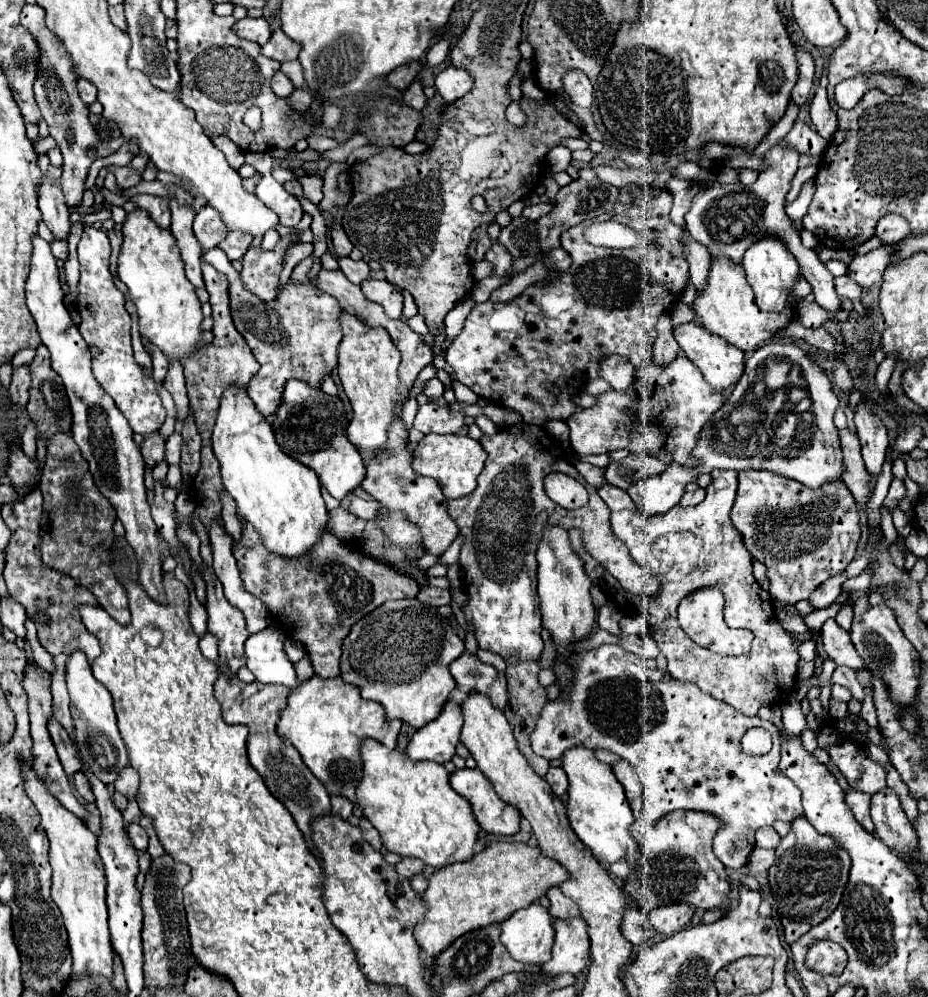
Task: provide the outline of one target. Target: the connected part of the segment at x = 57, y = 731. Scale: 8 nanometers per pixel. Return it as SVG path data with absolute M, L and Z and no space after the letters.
M52 718L50 720L50 736L52 736L52 742L54 742L54 748L58 752L58 758L60 758L60 764L68 776L68 780L72 782L74 780L74 774L78 770L82 770L82 760L78 756L78 750L74 746L74 742L70 740L70 736L66 734L66 730Z

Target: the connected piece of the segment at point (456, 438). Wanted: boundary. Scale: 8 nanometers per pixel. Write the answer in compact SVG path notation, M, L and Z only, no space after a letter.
M430 434L424 436L416 450L414 450L414 470L420 476L434 478L440 486L446 498L462 498L468 496L476 488L476 478L482 472L486 462L486 450L478 440L472 440L470 436L462 434L450 434L450 436L440 436L440 434Z

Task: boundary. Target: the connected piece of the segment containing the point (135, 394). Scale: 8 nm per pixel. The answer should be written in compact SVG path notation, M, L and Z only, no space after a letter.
M92 226L84 228L82 238L78 242L78 260L80 260L78 312L82 314L80 334L88 344L92 344L100 350L100 354L92 360L92 372L94 372L96 380L112 396L112 400L116 402L120 412L130 422L130 428L134 432L146 436L164 424L166 410L162 408L154 380L150 376L142 374L140 364L132 356L130 314L126 312L124 296L116 288L112 272L108 270L110 252L112 250L110 250L110 242L108 242L106 232L96 230Z

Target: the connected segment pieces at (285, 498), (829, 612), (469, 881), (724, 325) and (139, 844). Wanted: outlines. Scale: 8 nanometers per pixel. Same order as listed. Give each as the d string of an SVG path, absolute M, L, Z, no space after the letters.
M230 386L222 394L212 442L222 470L222 484L236 500L238 514L262 534L264 546L288 558L306 556L328 522L320 480L314 470L298 464L278 448L272 426L258 412L246 390Z
M852 591L842 592L837 600L826 609L815 610L810 615L801 616L809 629L820 629L824 622L830 618L835 618L841 609L842 603L851 595Z
M492 842L482 852L474 854L472 860L456 862L452 866L446 866L438 870L428 884L428 890L422 894L422 898L428 904L428 912L422 924L414 930L414 938L424 950L426 958L436 958L442 950L446 950L456 938L460 938L466 932L472 932L476 928L484 928L494 922L502 922L508 916L512 916L516 910L536 902L542 894L546 894L548 888L560 886L568 878L564 866L554 862L552 858L546 858L538 848L532 848L530 844L516 844L516 842Z
M712 256L710 258L710 272L708 284L692 302L692 308L698 316L698 322L710 330L712 334L724 338L726 342L738 346L744 352L754 352L764 342L772 340L774 334L782 332L792 320L794 310L784 308L782 312L762 312L754 302L752 286L744 276L744 268L740 262L730 260L728 256Z
M132 822L128 826L128 834L130 834L130 840L134 842L136 850L146 850L148 848L148 834L138 822Z

